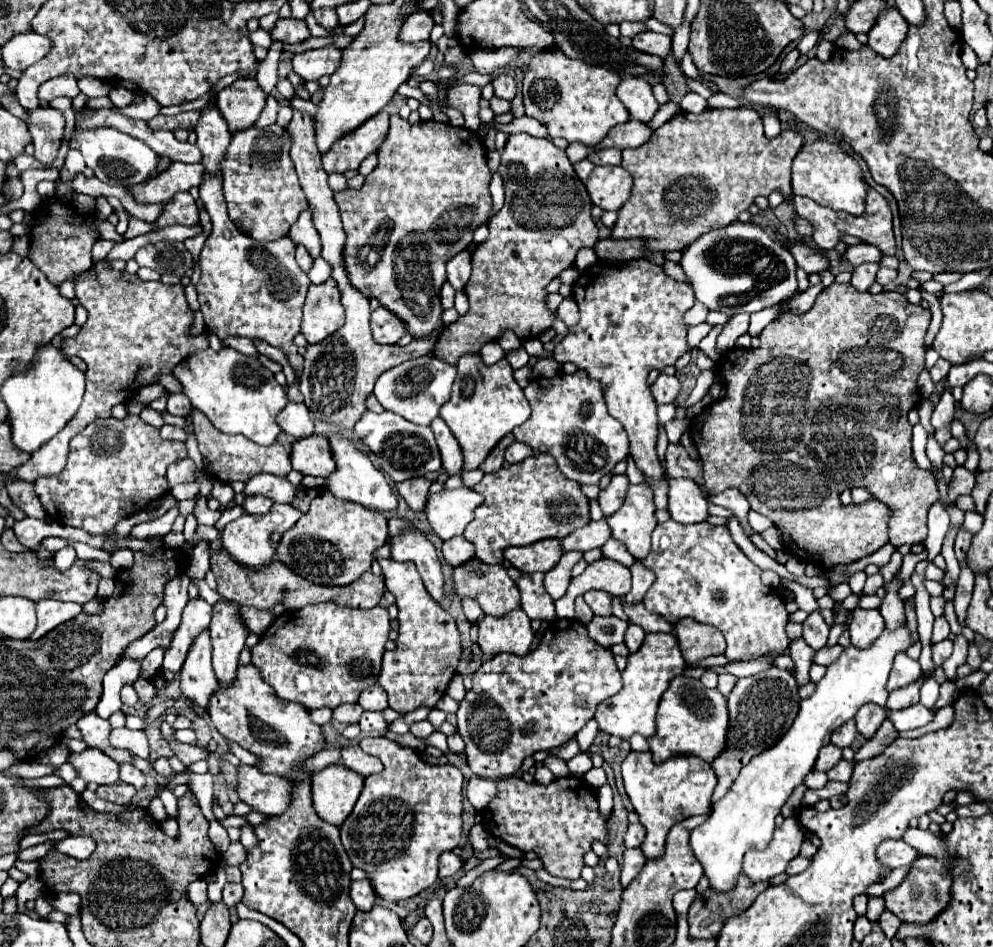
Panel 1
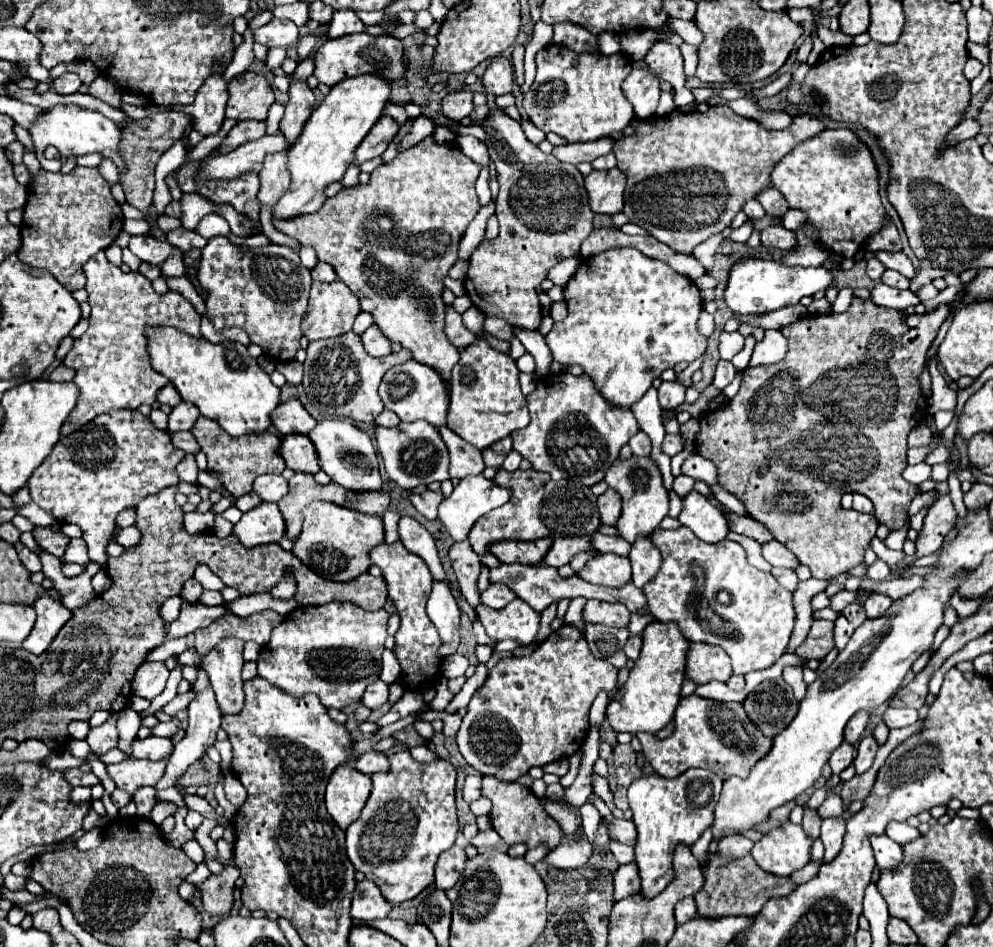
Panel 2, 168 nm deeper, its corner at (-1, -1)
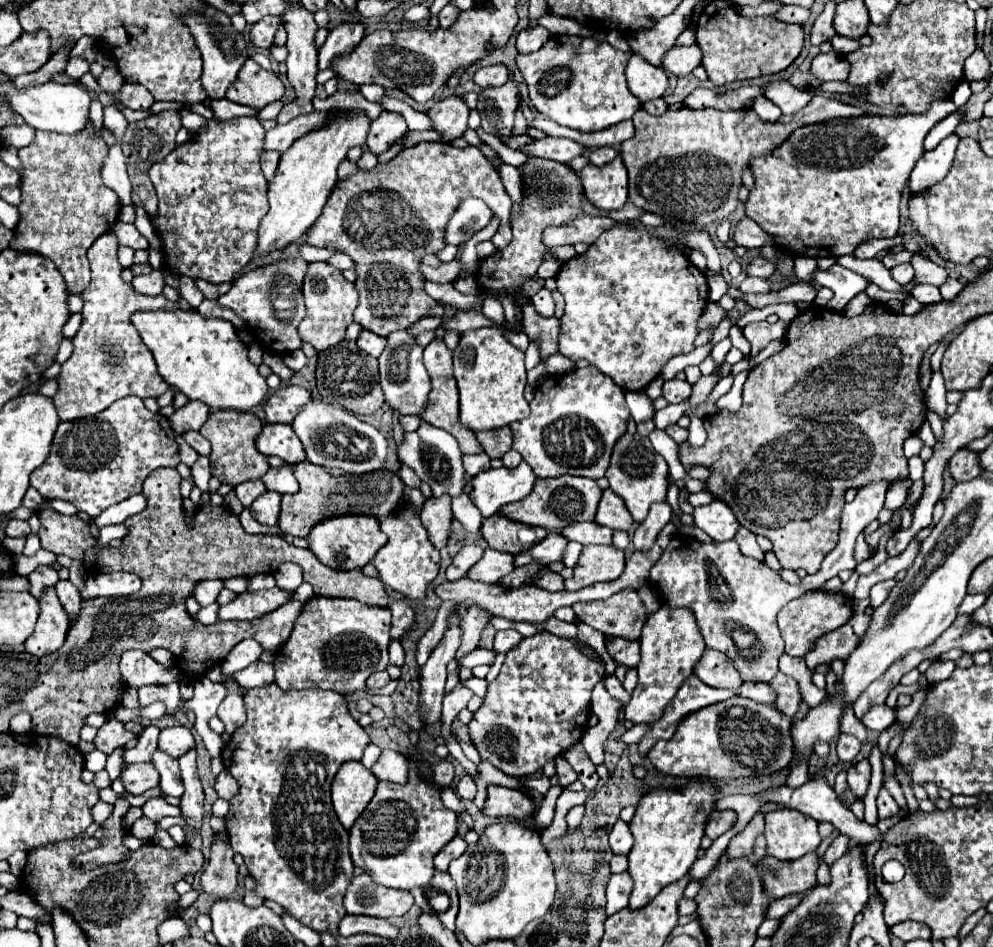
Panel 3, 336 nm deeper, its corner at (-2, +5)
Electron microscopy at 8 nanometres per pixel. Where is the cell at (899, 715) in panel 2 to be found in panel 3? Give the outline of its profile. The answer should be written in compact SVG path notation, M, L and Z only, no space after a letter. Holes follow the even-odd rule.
M876 704L876 706L872 706L872 708L862 716L860 722L862 722L868 730L882 732L882 730L886 730L894 720L896 720L896 710L888 708L886 704Z

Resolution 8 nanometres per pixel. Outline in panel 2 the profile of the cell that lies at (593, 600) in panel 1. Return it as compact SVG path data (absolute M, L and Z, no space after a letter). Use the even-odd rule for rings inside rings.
M587 600L583 608L583 618L593 624L605 624L605 626L615 626L623 628L629 624L629 612L625 610L623 604L607 604L599 600Z

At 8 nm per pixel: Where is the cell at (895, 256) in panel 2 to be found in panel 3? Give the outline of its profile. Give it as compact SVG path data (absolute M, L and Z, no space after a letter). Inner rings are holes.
M914 256L912 266L916 270L916 280L918 282L926 282L926 284L932 284L932 286L942 286L948 278L948 274L942 266L938 266L930 260L924 260L920 256Z

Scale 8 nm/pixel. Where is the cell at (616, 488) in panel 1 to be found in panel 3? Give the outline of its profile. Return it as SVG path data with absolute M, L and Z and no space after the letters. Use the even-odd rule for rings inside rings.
M610 488L604 490L602 494L602 500L596 512L596 522L612 530L624 530L624 532L628 532L634 524L628 508L624 508L624 502Z

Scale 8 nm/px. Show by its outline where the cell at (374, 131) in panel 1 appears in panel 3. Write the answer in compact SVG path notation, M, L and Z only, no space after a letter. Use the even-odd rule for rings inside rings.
M382 112L370 124L370 132L368 132L368 138L366 138L366 146L372 152L382 154L382 152L390 150L392 144L396 144L406 134L406 130L408 130L408 126L406 126L402 114Z

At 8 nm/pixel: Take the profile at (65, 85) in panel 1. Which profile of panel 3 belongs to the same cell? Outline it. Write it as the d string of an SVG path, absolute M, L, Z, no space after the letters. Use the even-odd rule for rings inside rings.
M70 58L66 74L72 78L82 78L86 72L90 72L90 64L86 58Z

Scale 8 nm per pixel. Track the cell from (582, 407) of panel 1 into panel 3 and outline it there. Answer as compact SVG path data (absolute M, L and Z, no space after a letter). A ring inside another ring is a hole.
M592 366L576 368L564 376L546 378L546 382L536 390L536 396L530 402L530 410L530 416L520 422L512 422L510 430L514 434L514 450L522 454L538 478L558 478L562 474L586 476L594 480L602 478L610 464L612 448L616 440L626 432L626 420L630 416L624 390L602 372L596 372Z

